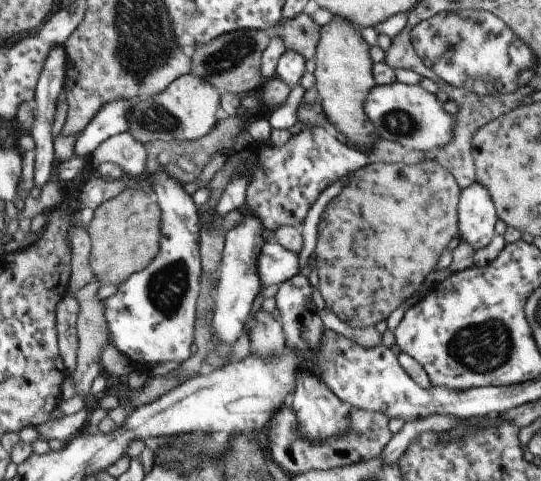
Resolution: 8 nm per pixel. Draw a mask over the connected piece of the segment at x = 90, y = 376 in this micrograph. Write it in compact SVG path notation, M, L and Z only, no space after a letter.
M93 278L87 285L82 286L73 293L75 299L81 306L77 324L80 345L76 371L74 371L74 374L70 375L70 377L71 380L76 383L78 395L82 395L82 397L90 396L92 383L96 381L96 377L100 376L100 370L103 369L100 358L102 357L102 351L110 345L110 329L108 329L108 321L106 321L106 317L104 317L106 305L104 305L104 300L98 297L98 289L100 289L101 285L98 280Z

